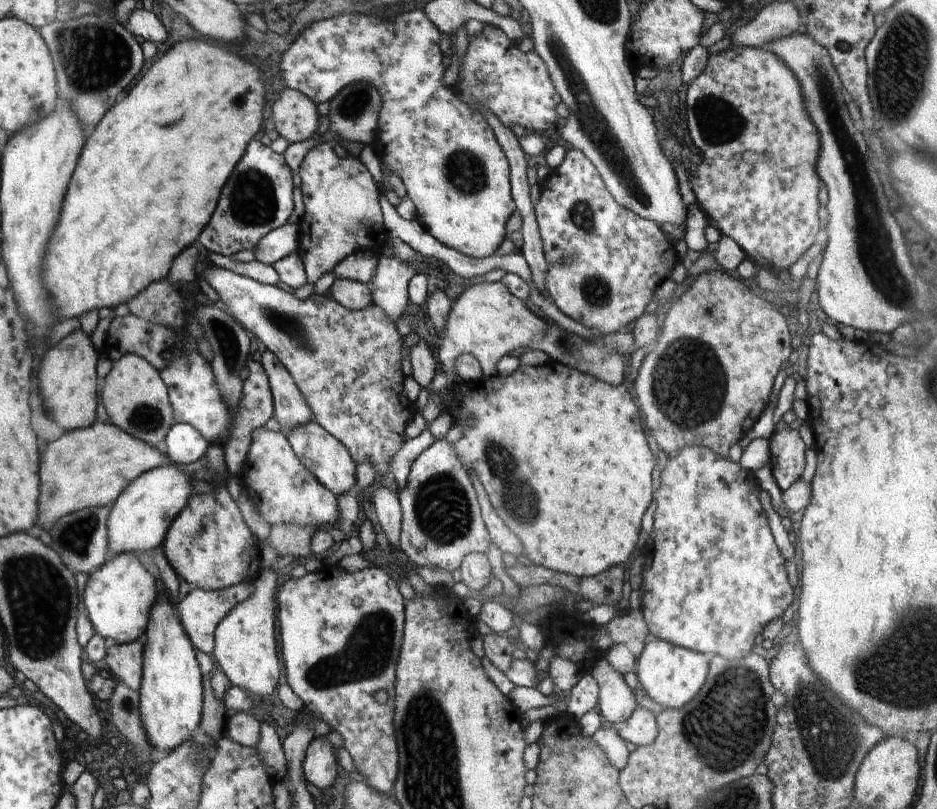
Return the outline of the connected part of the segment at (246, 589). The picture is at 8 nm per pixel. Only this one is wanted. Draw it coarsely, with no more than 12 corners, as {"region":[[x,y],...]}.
{"region":[[254,582],[194,589],[178,603],[192,646],[212,656],[215,630]]}

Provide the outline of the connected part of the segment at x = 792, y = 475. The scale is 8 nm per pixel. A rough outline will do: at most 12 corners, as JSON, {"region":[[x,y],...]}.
{"region":[[796,427],[769,440],[772,476],[788,490],[806,466]]}

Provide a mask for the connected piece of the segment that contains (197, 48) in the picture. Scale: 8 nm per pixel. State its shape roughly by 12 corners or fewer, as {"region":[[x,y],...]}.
{"region":[[182,40],[90,131],[48,288],[130,303],[198,242],[268,115]]}

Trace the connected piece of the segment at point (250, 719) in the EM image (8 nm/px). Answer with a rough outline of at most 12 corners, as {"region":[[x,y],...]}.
{"region":[[252,712],[230,713],[225,734],[246,747],[260,742]]}

